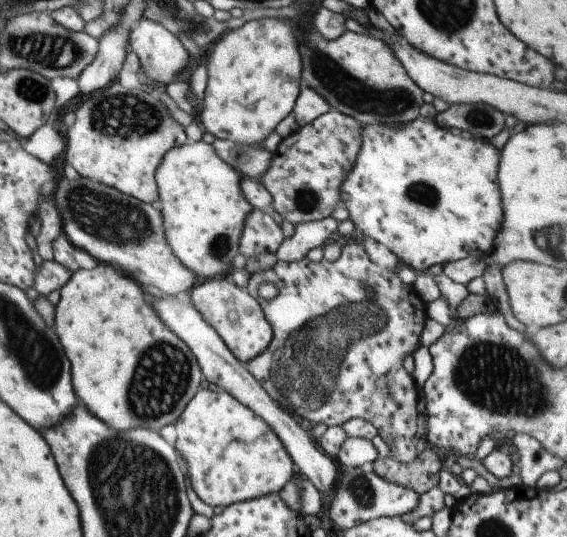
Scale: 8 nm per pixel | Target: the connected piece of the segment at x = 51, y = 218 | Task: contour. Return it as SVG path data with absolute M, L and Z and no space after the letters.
M45 196L37 201L36 214L40 220L39 233L34 237L37 252L43 261L53 262L52 241L63 229L61 215L55 205L45 199Z

